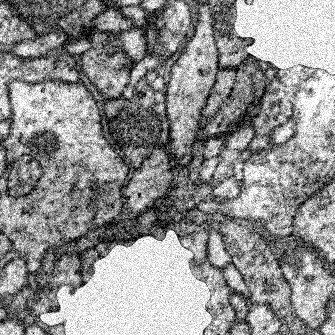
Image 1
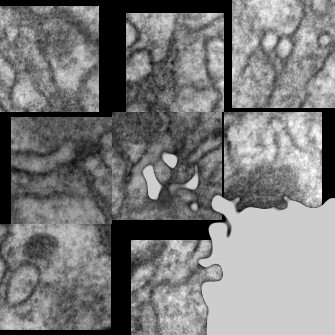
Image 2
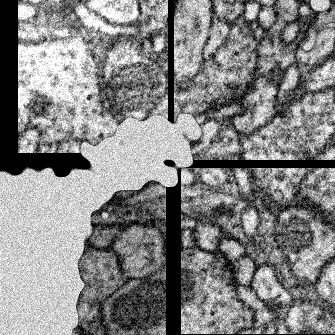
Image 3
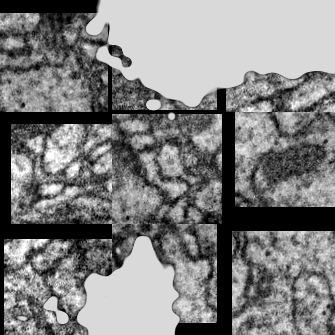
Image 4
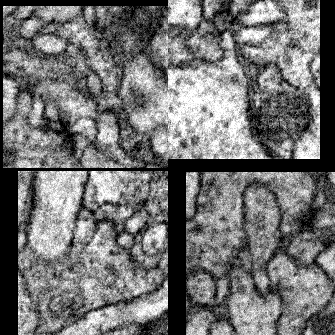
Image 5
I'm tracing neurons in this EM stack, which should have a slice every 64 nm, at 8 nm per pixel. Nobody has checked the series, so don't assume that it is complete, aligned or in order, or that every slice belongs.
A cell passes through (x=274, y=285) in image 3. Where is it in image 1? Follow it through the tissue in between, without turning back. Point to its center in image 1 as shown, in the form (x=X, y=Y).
(x=265, y=326)

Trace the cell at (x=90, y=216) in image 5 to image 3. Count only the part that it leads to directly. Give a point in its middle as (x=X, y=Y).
(x=220, y=30)

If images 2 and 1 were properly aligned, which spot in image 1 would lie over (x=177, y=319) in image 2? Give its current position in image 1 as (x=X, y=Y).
(x=270, y=191)

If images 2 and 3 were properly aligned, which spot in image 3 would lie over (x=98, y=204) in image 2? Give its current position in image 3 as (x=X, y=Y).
(x=88, y=52)

